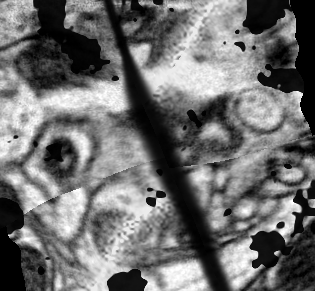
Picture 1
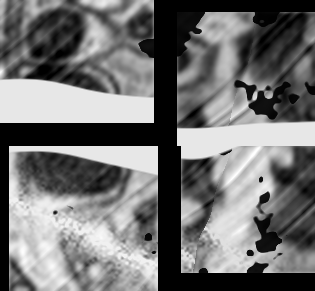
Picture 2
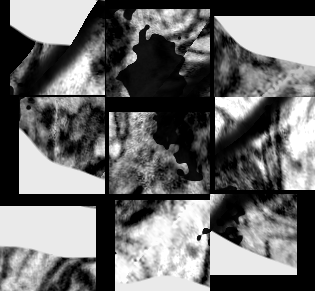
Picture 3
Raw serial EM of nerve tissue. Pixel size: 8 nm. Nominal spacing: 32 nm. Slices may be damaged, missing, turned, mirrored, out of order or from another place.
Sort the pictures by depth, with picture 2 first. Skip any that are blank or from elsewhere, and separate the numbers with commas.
2, 1, 3

